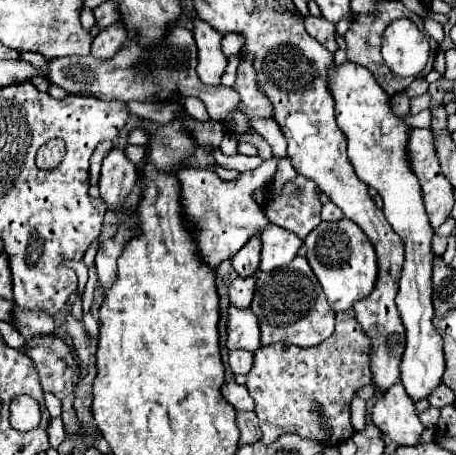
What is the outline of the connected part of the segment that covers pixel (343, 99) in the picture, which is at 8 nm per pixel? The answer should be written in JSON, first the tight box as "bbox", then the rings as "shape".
{"bbox":[330,63,434,303],"shape":[[[344,63],[330,73],[330,91],[336,99],[336,121],[348,137],[348,157],[356,175],[370,187],[374,187],[384,201],[384,215],[392,229],[400,235],[406,247],[406,261],[400,277],[398,297],[420,303],[432,297],[432,235],[434,229],[428,223],[422,189],[410,167],[408,141],[412,127],[404,121],[406,115],[396,115],[390,107],[390,95],[374,81],[372,73],[358,63]]]}

